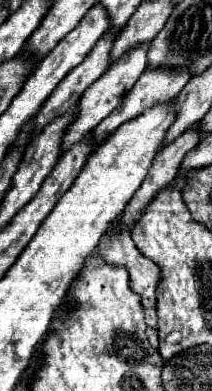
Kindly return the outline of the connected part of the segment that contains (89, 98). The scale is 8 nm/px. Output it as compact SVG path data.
M145 43L145 47L137 47L137 51L129 51L129 55L121 55L121 59L117 63L113 63L79 99L79 109L77 115L73 119L73 123L69 125L65 137L63 137L63 149L69 149L71 145L75 145L77 141L81 141L87 133L93 131L93 127L97 127L97 123L101 123L125 97L125 93L135 85L135 81L139 79L139 75L147 69L145 67L145 55L149 51L149 43Z

